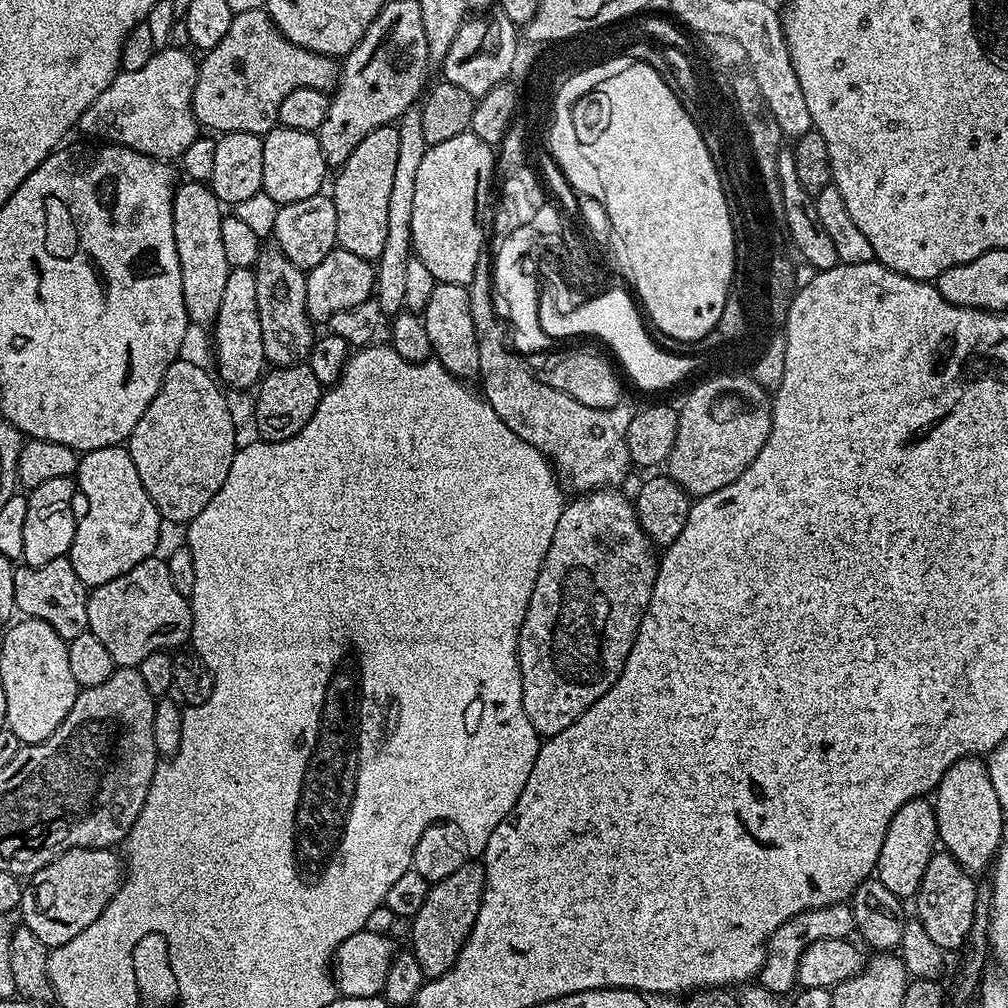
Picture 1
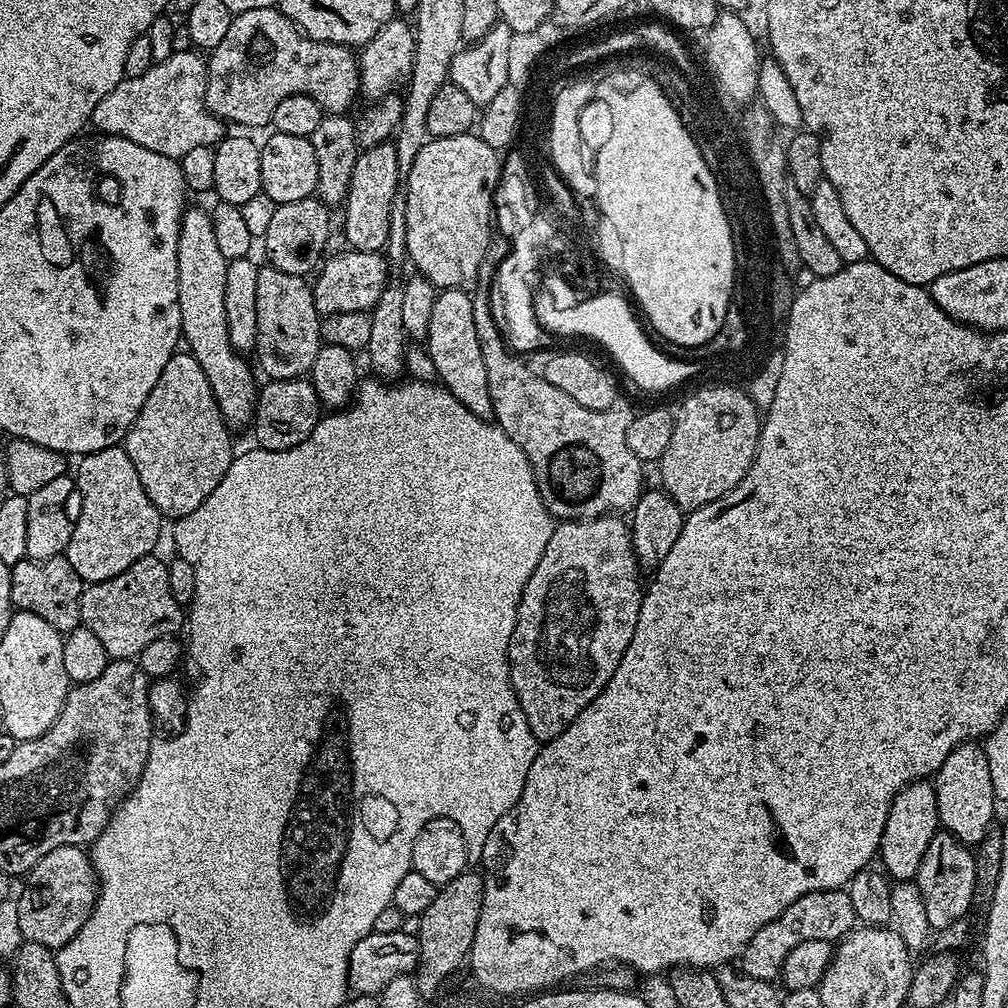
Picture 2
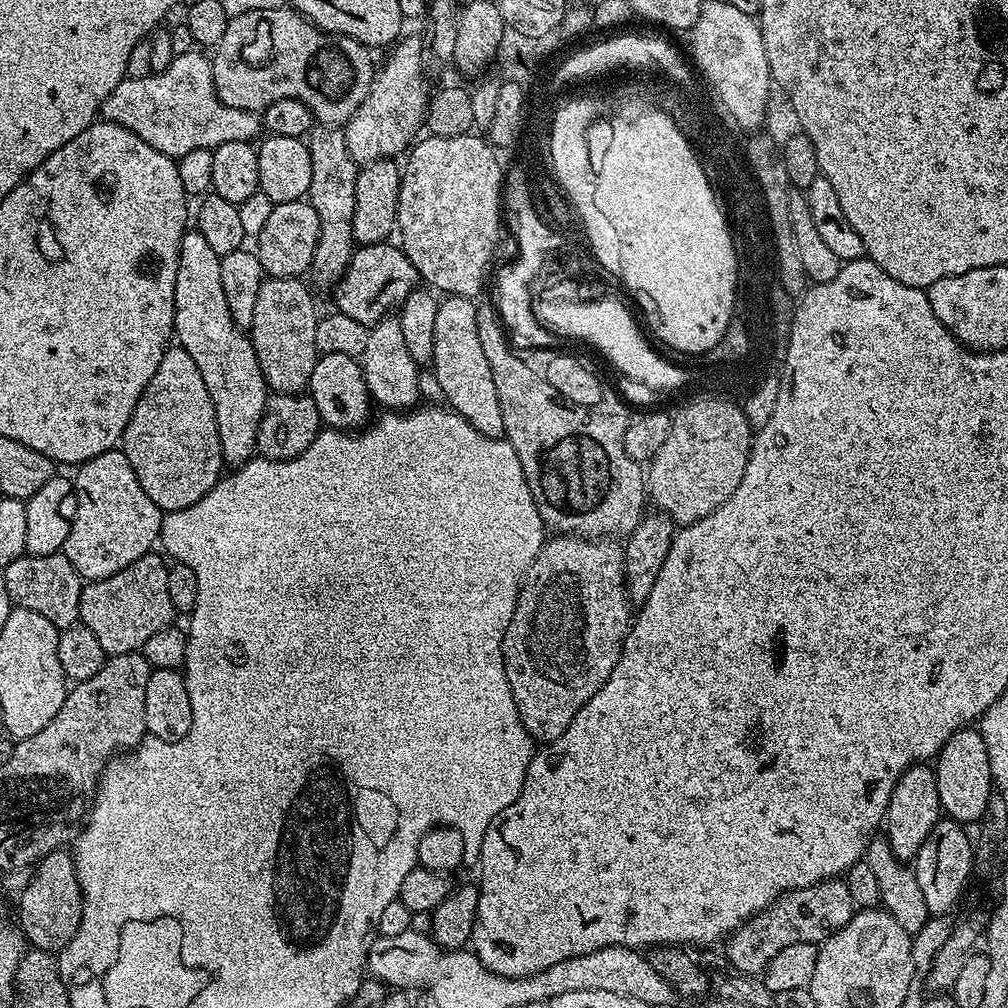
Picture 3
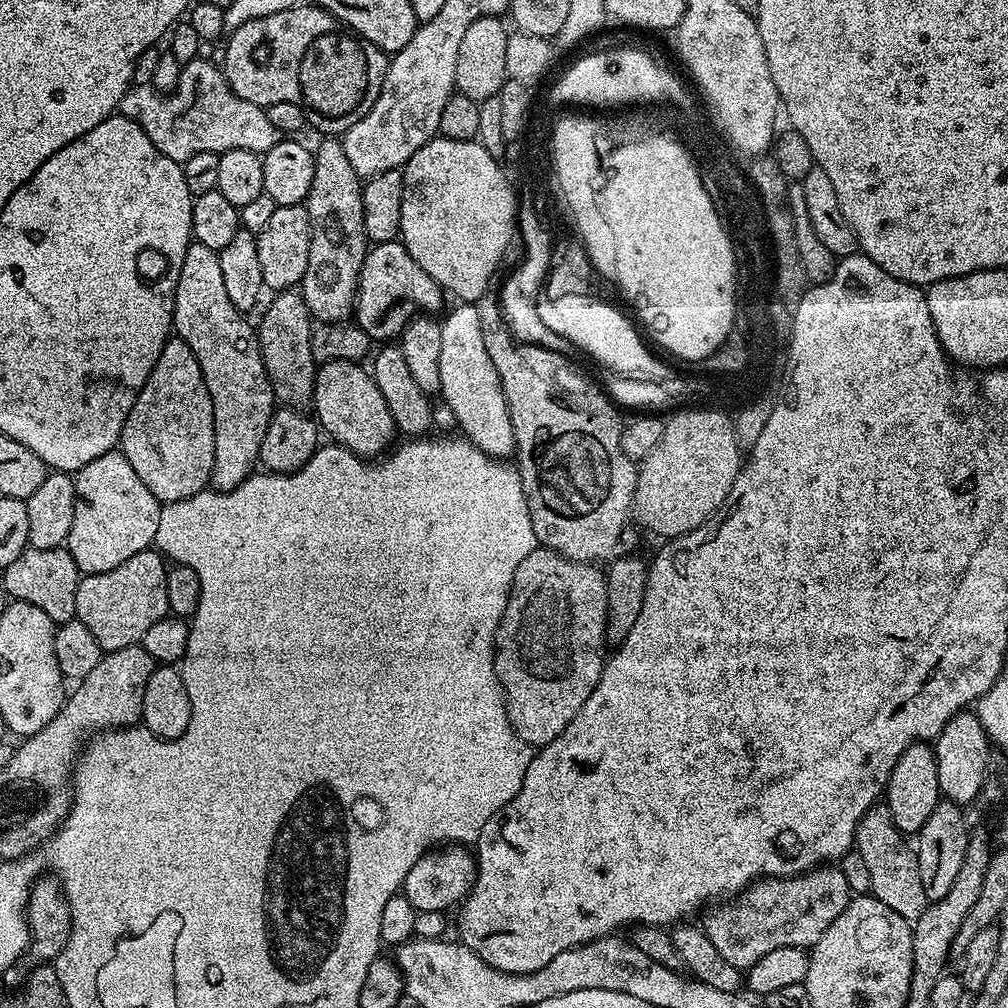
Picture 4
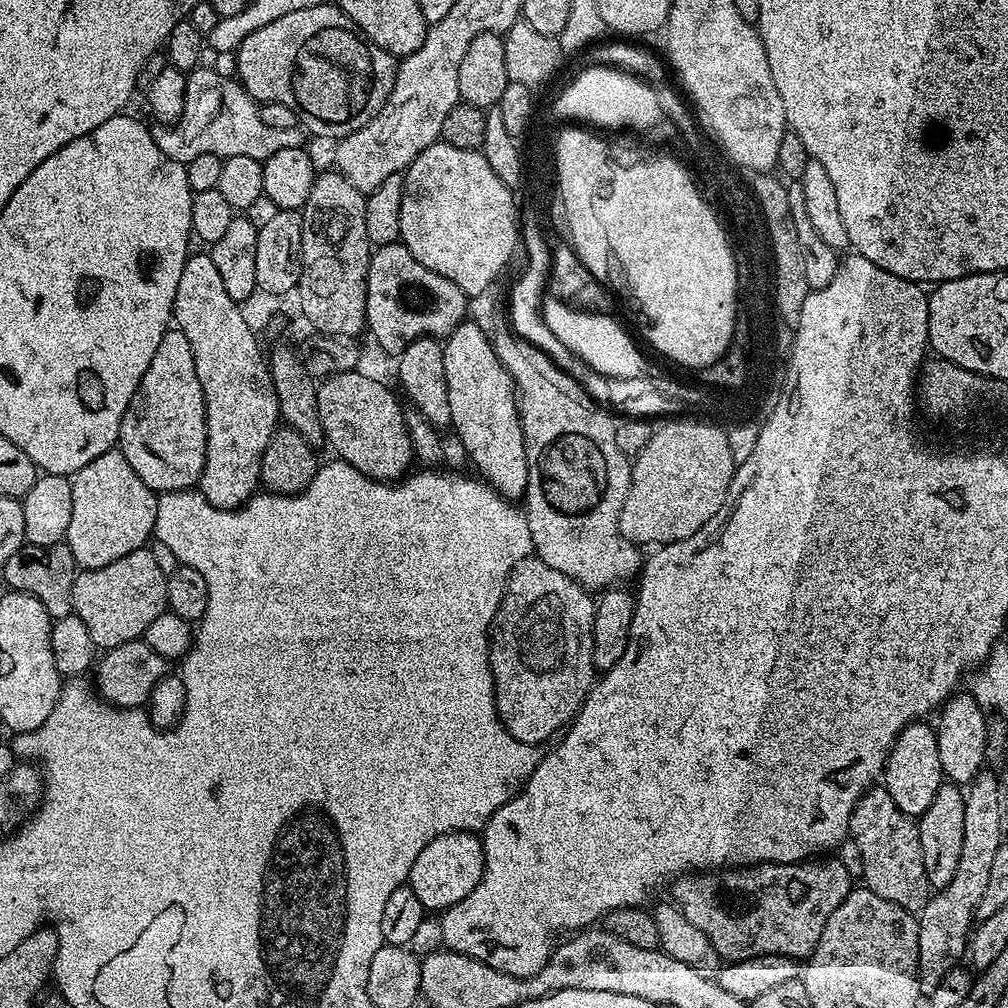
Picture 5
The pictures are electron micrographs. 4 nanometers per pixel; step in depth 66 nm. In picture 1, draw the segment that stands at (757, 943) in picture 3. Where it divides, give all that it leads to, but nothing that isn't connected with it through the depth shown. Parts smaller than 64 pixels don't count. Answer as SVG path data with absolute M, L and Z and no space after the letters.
M847 903L831 904L825 908L810 908L806 912L800 912L794 918L786 921L782 926L778 926L778 930L774 930L774 934L768 938L766 955L763 957L758 973L758 984L775 994L783 994L782 992L788 991L788 993L791 993L796 984L796 963L802 954L802 950L806 950L806 946L810 946L810 942L818 942L822 938L838 938L839 940L843 940L851 937L853 932L854 914Z

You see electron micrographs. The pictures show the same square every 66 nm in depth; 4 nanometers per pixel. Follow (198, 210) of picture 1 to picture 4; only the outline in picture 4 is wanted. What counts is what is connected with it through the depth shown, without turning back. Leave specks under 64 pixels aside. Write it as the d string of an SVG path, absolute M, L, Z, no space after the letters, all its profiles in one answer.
M197 242L189 244L186 258L182 258L182 270L178 274L172 323L175 335L184 340L190 350L194 350L194 358L198 358L198 366L202 366L202 378L210 390L214 406L214 470L210 484L218 492L234 490L253 475L260 459L266 426L278 404L262 362L257 329L253 325L251 328L244 320L247 320L245 313L240 312L226 295L219 251Z

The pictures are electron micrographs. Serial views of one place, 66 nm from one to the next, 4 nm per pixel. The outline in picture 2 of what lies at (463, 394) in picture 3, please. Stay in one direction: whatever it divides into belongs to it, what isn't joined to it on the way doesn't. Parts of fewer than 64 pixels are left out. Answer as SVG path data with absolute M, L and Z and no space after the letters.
M463 288L437 291L434 311L430 313L430 330L426 337L428 360L436 371L435 379L466 410L485 418L492 416L490 390L486 386L486 362L482 362L482 346L478 346L478 330L474 330L474 306L471 295Z

